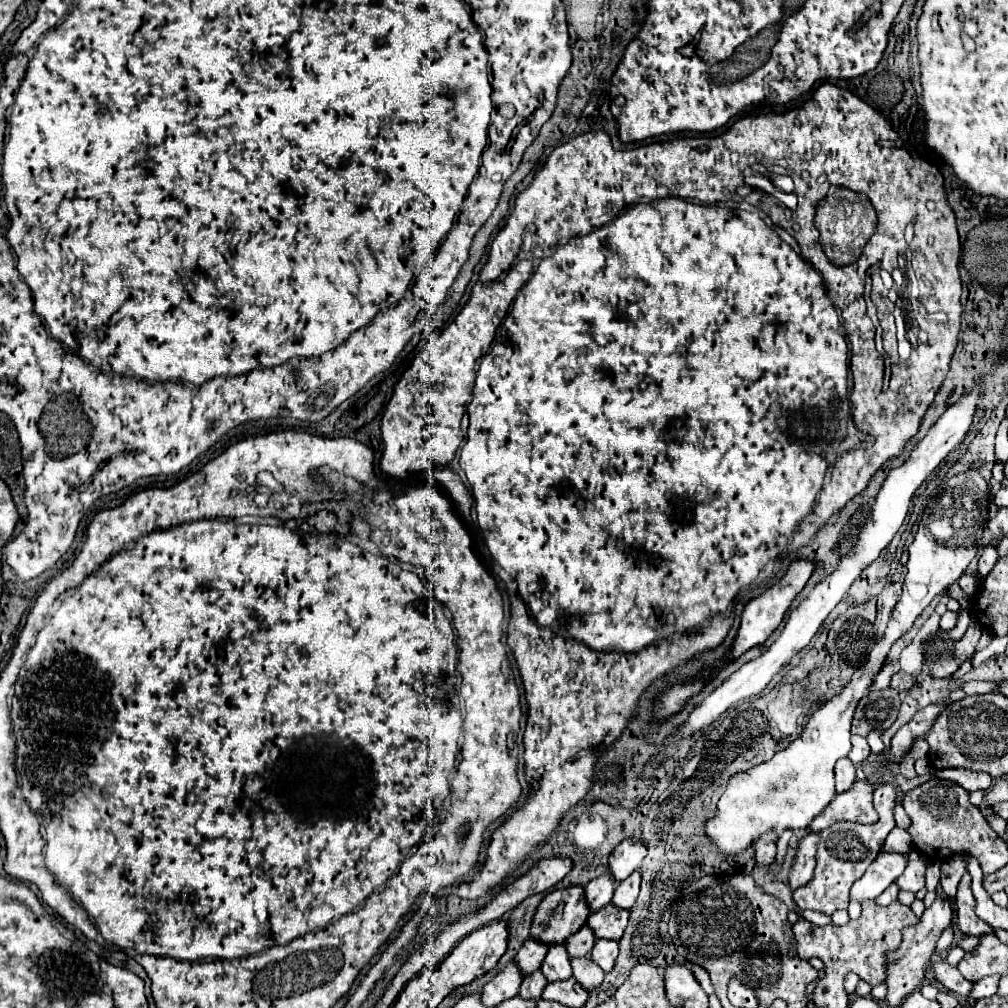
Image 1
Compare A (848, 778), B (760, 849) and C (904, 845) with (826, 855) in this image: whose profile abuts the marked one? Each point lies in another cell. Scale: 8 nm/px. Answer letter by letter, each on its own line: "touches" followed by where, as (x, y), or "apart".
A: apart
B: apart
C: touches (886, 837)

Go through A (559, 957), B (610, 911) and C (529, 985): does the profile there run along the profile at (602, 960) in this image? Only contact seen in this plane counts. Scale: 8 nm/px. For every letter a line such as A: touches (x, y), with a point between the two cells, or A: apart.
A: apart
B: touches (608, 939)
C: apart

